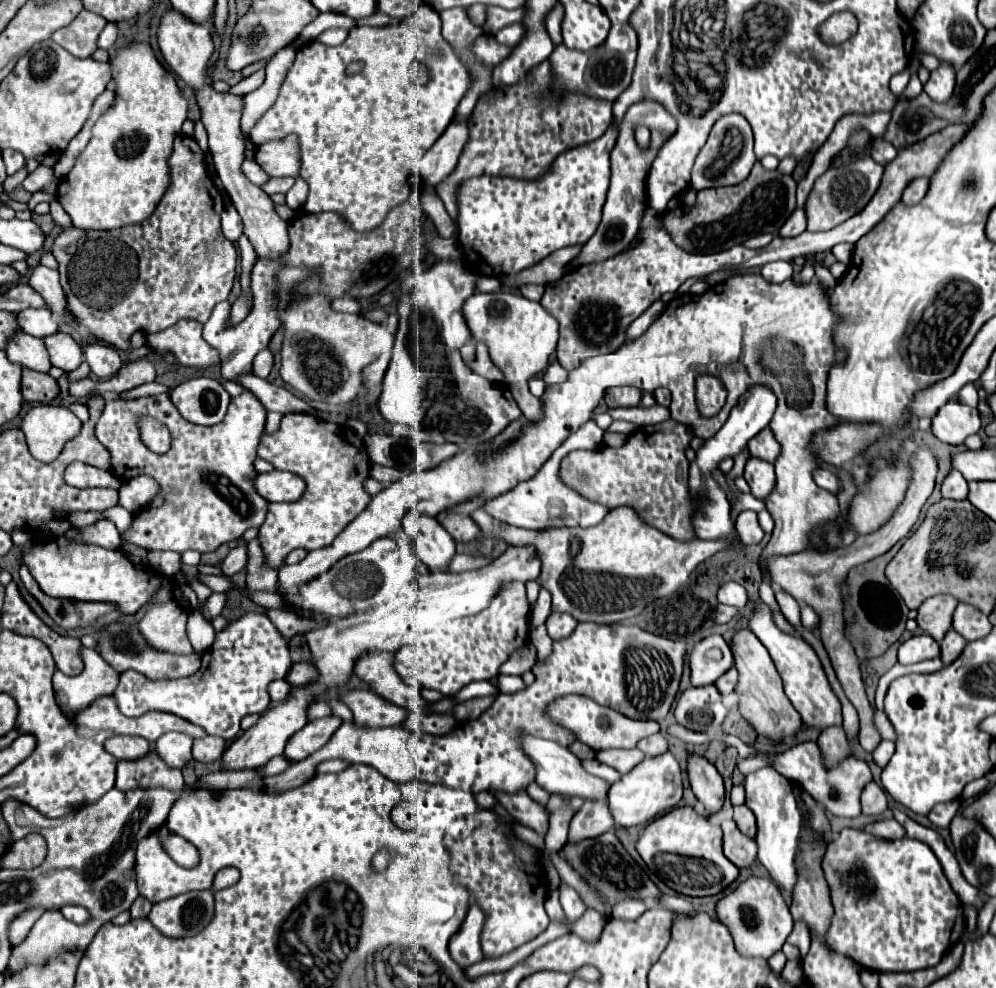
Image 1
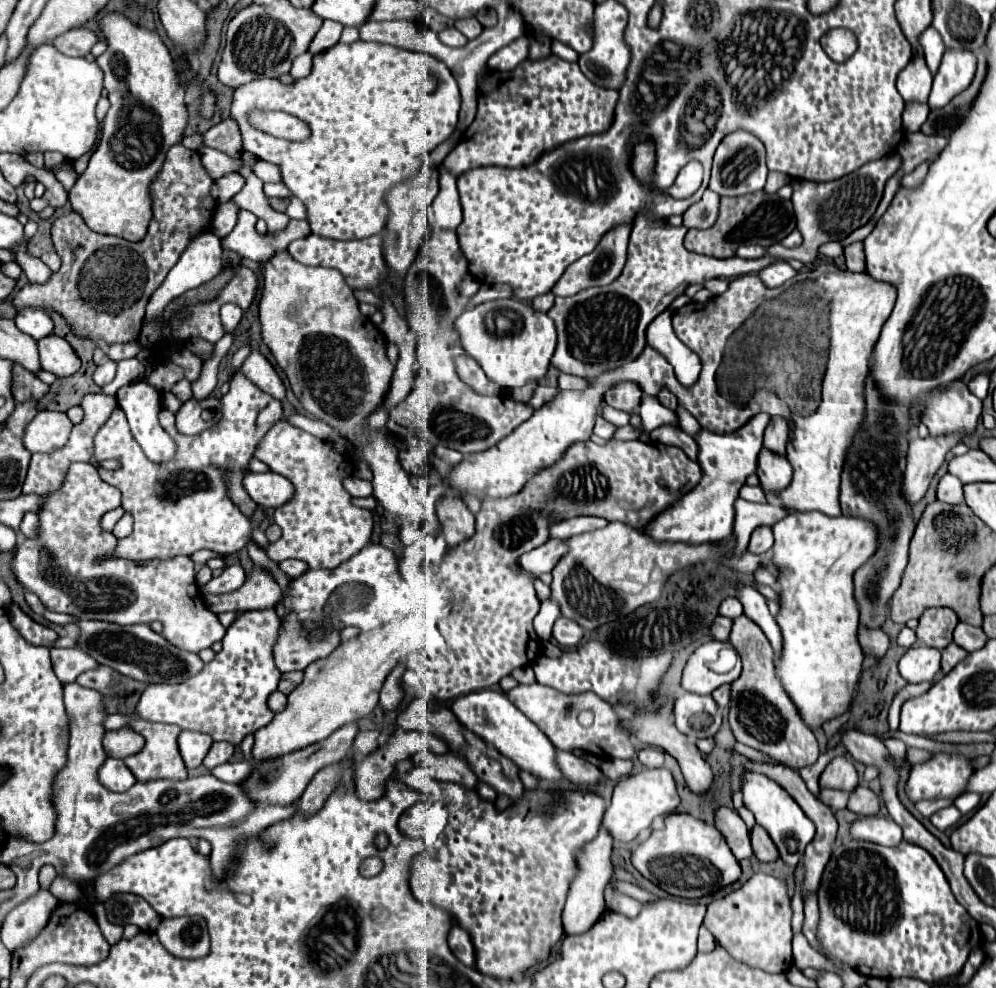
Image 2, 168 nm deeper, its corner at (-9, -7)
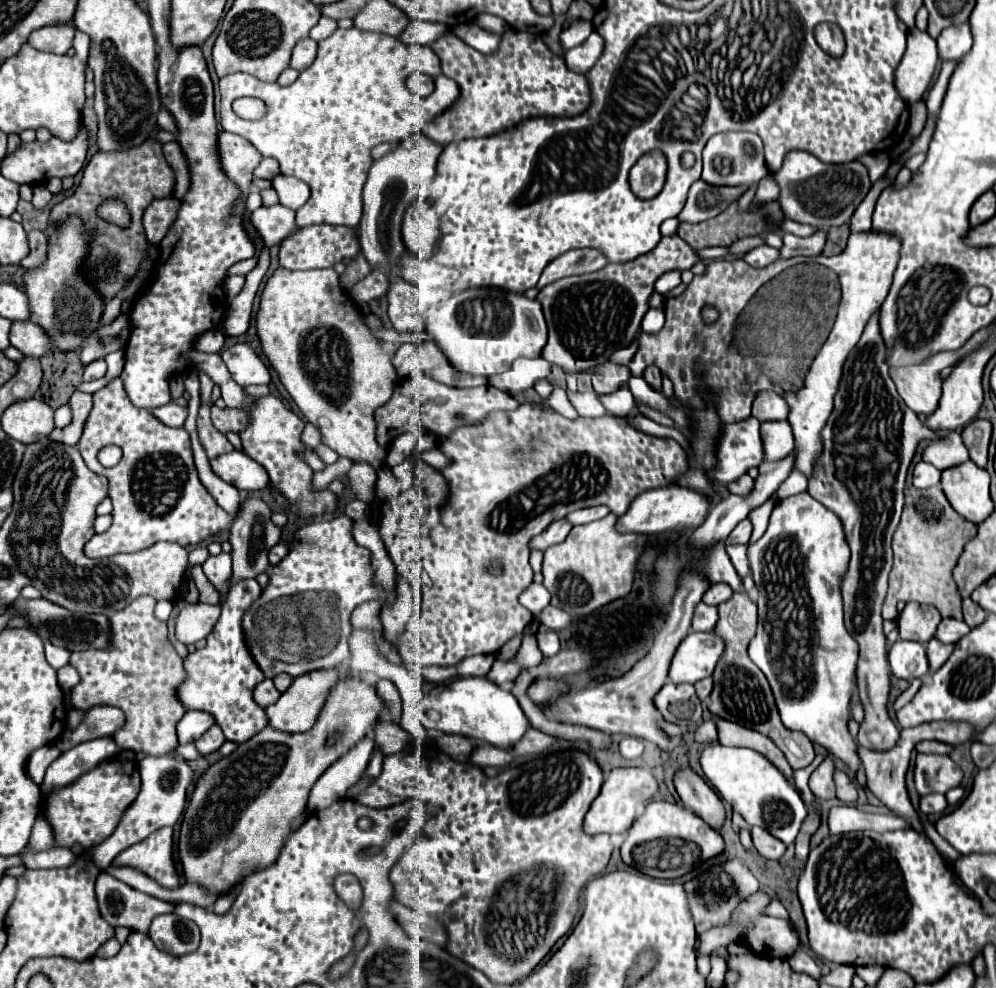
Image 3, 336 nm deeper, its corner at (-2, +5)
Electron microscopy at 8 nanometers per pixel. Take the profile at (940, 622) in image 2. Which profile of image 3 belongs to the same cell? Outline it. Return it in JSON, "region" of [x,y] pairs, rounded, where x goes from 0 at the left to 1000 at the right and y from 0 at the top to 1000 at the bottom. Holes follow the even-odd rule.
{"region":[[[913,609],[909,617],[903,621],[903,642],[907,648],[919,648],[931,652],[945,630],[945,621],[935,611]]]}

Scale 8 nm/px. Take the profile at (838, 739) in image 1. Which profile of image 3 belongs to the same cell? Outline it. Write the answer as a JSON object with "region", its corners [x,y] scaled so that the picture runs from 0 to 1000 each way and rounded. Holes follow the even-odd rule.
{"region":[[[830,765],[812,787],[812,796],[820,808],[824,810],[838,808],[836,783],[838,783],[838,771],[836,771],[836,765]]]}

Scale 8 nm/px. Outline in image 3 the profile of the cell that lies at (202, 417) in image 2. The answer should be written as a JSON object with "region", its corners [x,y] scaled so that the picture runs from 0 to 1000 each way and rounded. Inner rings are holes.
{"region":[[[170,407],[170,409],[166,409],[166,411],[162,411],[162,413],[156,413],[156,415],[152,415],[164,429],[168,429],[168,431],[184,431],[186,429],[186,423],[188,423],[188,419],[190,419],[190,415],[188,415],[188,411],[180,411],[180,409],[174,409],[174,407]]]}

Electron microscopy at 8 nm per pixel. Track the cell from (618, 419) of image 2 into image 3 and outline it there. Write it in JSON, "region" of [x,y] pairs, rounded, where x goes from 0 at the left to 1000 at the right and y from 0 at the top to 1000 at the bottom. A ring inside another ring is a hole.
{"region":[[[571,397],[571,405],[577,411],[577,415],[581,417],[581,421],[589,421],[589,423],[601,423],[609,419],[609,413],[603,409],[601,401],[597,397]]]}

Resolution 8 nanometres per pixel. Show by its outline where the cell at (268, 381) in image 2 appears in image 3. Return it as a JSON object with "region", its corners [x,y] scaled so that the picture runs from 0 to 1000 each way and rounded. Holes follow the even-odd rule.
{"region":[[[238,347],[227,353],[223,358],[232,383],[240,391],[250,389],[270,389],[272,381],[268,370],[257,356],[247,347]]]}

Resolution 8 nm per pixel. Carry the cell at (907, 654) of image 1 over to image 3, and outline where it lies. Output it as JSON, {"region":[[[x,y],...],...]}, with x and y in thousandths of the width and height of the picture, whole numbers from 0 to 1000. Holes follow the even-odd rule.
{"region":[[[901,648],[891,662],[895,680],[901,686],[917,688],[917,686],[927,686],[933,680],[933,670],[931,670],[931,660],[929,654],[923,650],[915,648]]]}

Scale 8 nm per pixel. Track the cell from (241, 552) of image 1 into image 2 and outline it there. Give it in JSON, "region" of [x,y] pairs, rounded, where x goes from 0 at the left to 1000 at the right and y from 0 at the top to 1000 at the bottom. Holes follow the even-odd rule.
{"region":[[[241,571],[227,573],[219,585],[213,585],[207,593],[201,593],[203,601],[227,601],[239,597],[247,587],[247,579]]]}

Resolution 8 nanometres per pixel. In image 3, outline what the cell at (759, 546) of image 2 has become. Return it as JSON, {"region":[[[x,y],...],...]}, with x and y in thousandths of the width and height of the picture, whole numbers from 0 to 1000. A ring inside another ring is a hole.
{"region":[[[746,526],[740,530],[738,538],[734,538],[734,543],[730,545],[730,551],[750,551],[756,538],[756,530],[754,526]]]}

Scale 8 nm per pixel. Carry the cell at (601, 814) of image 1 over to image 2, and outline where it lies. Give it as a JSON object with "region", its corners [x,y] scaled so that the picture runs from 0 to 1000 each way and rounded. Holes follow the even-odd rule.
{"region":[[[602,836],[600,846],[592,854],[588,854],[586,860],[580,864],[580,887],[576,889],[576,893],[572,897],[568,919],[564,923],[564,934],[567,945],[573,946],[588,943],[602,929],[602,925],[608,921],[604,905],[606,905],[608,893],[614,887],[612,864],[614,864],[614,846],[608,842],[608,838]]]}

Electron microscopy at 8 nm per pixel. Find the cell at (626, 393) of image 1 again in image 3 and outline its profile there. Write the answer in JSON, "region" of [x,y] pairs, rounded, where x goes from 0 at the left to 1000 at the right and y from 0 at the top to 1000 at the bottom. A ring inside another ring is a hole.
{"region":[[[607,366],[595,374],[595,393],[599,399],[613,399],[630,391],[634,377],[630,370]]]}

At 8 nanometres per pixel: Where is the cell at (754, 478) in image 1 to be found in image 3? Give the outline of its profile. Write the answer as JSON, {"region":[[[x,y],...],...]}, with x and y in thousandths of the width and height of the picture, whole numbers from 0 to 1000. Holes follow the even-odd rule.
{"region":[[[766,427],[764,429],[764,445],[768,455],[768,466],[786,466],[794,460],[796,441],[794,431],[788,427]]]}

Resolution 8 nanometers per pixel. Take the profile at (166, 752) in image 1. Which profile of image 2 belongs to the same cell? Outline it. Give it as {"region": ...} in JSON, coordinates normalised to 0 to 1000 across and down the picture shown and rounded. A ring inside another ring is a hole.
{"region":[[[183,739],[179,745],[179,755],[181,755],[181,763],[185,767],[187,777],[197,777],[203,773],[207,761],[211,759],[213,745],[207,745],[203,741]]]}

